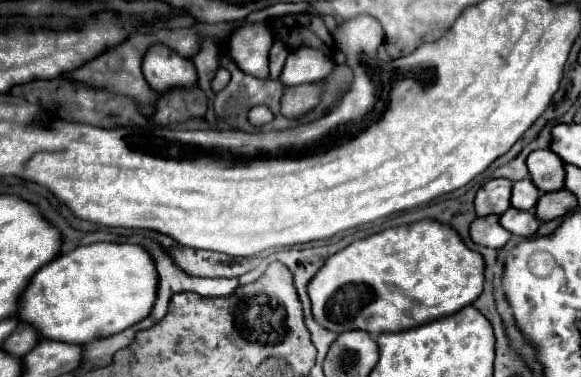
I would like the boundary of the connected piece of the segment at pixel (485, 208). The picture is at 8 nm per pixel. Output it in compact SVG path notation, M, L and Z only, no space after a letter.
M495 178L483 184L477 190L475 196L475 212L477 216L489 216L489 214L503 214L509 208L509 196L511 196L511 180Z

